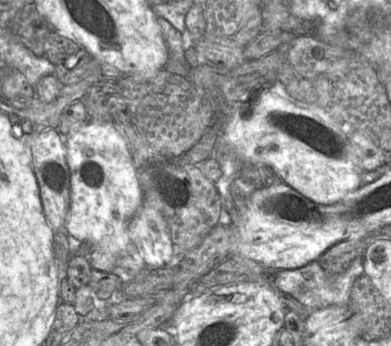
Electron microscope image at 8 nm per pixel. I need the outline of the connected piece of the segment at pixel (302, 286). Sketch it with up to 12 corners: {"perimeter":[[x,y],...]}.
{"perimeter":[[317,261],[278,270],[273,286],[308,313],[350,306],[352,286],[364,271],[329,275]]}

